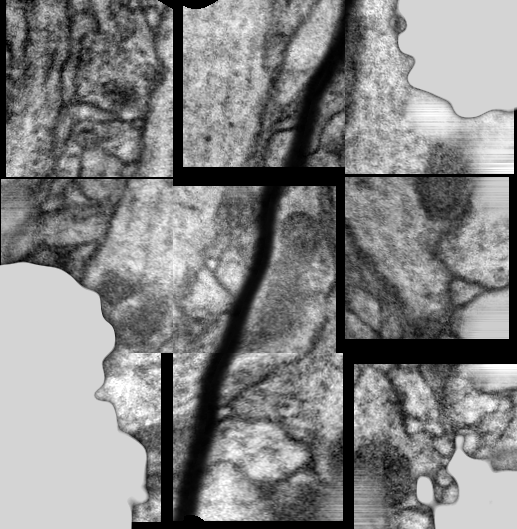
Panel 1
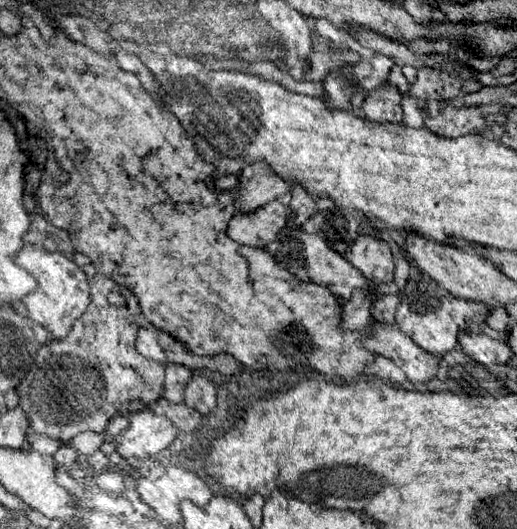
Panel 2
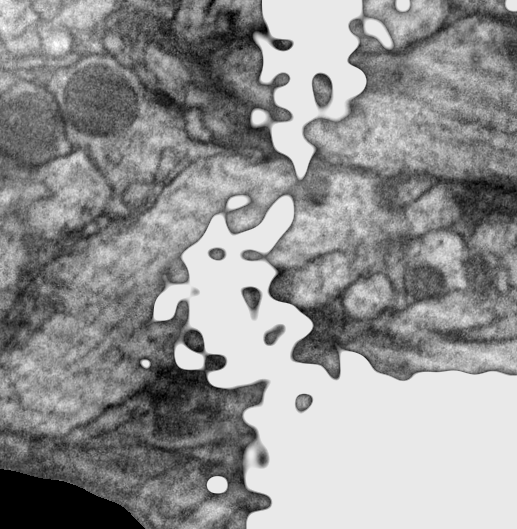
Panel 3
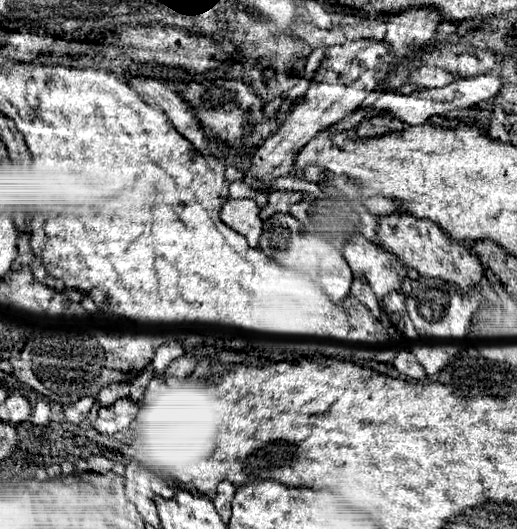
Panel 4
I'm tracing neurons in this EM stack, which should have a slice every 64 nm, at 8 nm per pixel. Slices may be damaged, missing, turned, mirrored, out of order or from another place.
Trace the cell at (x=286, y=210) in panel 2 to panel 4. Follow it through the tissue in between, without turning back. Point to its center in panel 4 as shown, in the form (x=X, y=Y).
(x=244, y=216)

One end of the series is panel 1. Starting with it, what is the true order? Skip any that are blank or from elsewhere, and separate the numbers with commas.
1, 2, 3, 4

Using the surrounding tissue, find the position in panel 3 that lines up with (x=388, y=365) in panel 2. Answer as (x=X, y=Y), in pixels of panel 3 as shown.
(x=404, y=199)

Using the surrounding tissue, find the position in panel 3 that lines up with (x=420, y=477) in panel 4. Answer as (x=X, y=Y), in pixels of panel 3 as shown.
(x=460, y=84)

